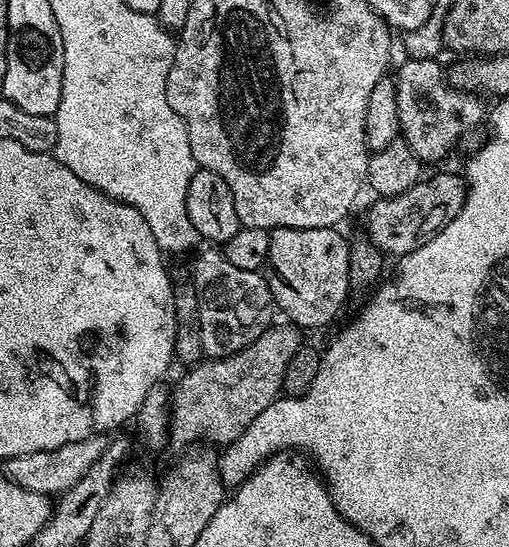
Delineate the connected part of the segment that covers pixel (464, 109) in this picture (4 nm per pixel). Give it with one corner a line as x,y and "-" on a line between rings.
405,58
405,63
394,74
394,86
396,88
396,101
398,103
398,121
400,122
400,134
404,142
410,145
412,152
420,158
421,164
436,163
444,159
452,151
452,146
463,137
467,131
472,131
480,123
480,118
485,118
486,107
482,104
481,96
471,91
460,91
448,83
445,68
436,64
435,58
413,59

